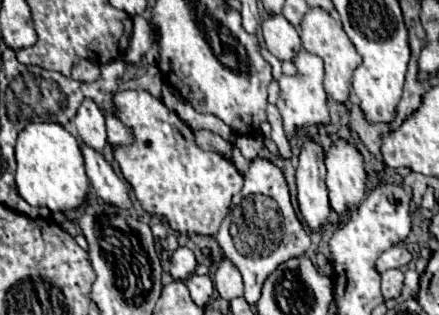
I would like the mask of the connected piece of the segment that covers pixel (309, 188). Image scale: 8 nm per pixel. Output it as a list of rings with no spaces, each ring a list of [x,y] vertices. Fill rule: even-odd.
[[[304,134],[298,136],[302,142],[300,156],[298,156],[298,170],[296,170],[296,188],[298,188],[298,208],[304,216],[304,222],[314,230],[328,222],[330,204],[328,204],[328,190],[326,190],[326,166],[322,146],[310,142]]]

